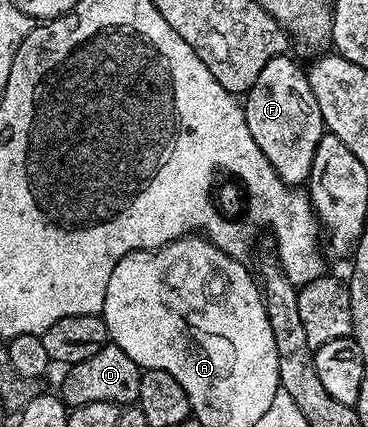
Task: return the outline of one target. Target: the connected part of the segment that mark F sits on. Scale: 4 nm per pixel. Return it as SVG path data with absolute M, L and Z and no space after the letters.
M285 53L266 61L262 73L258 73L258 81L254 81L252 88L242 99L246 125L250 129L250 137L262 149L266 160L277 171L282 182L291 185L307 184L310 165L314 161L314 149L318 149L318 141L326 133L322 109L318 109L318 101L314 97L314 89L310 89L308 72L295 63L297 60L291 54Z

